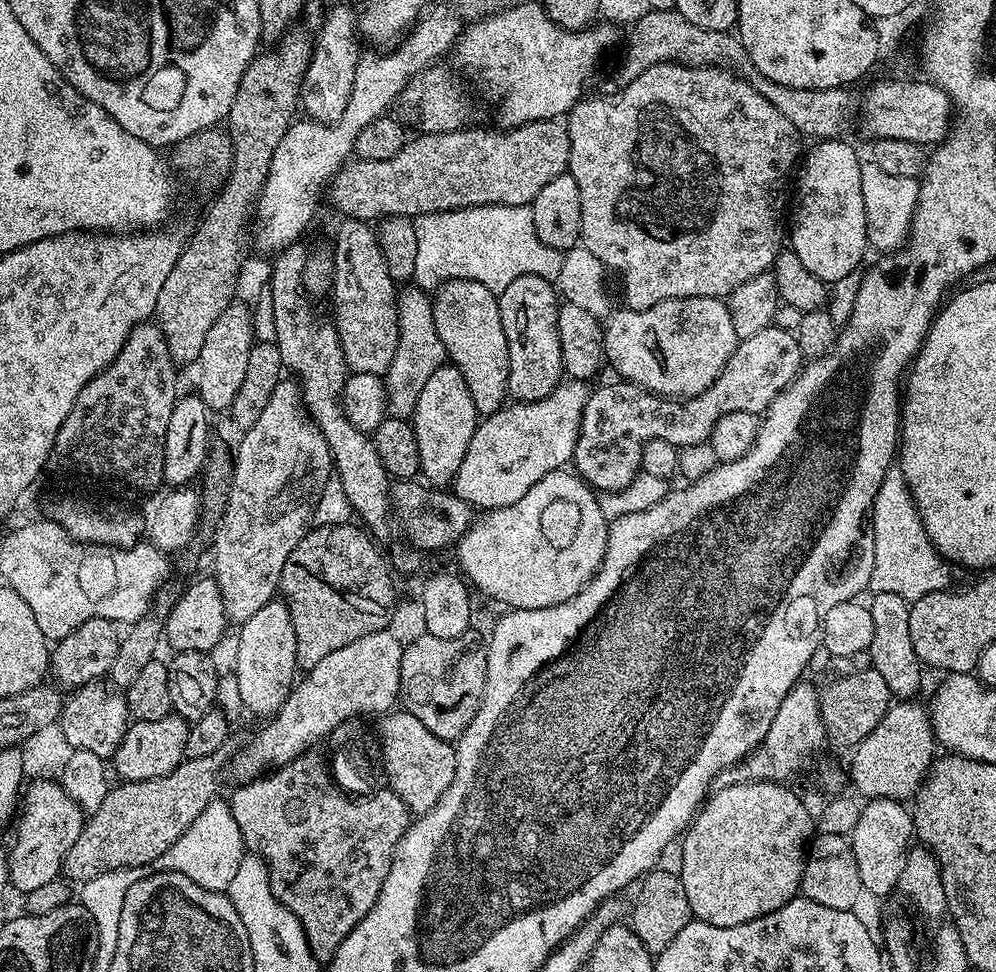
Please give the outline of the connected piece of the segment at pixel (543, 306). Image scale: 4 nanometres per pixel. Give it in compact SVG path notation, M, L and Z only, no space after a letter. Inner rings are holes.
M526 274L522 278L514 278L506 290L498 294L500 313L502 314L502 330L506 330L506 342L508 343L508 396L513 401L541 400L558 387L565 375L562 366L562 346L558 342L558 292L553 281Z

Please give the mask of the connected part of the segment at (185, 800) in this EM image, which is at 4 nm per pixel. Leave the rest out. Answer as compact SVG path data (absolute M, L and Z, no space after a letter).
M231 747L219 748L214 754L206 754L202 758L193 760L185 758L184 761L174 769L168 776L159 776L149 780L129 780L120 782L109 787L106 798L102 806L94 813L91 813L84 821L82 834L78 834L78 842L70 846L70 854L66 854L64 859L63 875L72 882L83 882L90 878L98 878L98 874L106 874L110 870L119 868L133 868L143 864L151 866L154 858L166 854L182 834L206 810L206 806L211 800L217 799L216 787L220 784L220 771L229 767L233 759L234 752Z

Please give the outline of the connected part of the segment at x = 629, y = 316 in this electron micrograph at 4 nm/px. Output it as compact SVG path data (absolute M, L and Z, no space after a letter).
M691 296L683 300L663 300L650 310L634 310L624 306L613 311L604 324L604 355L607 363L617 372L621 381L641 384L648 392L669 398L697 396L716 381L716 376L726 366L730 354L738 343L730 310L723 299L715 296Z

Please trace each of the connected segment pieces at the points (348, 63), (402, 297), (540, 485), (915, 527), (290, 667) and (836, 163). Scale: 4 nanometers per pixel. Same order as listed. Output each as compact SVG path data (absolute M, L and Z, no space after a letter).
M336 4L325 14L324 25L321 26L320 33L315 33L314 36L310 66L300 83L298 104L307 119L316 120L320 124L333 124L335 120L340 120L354 86L356 63L361 58L361 53L356 52L357 36L357 9Z
M404 286L396 297L398 310L398 350L394 354L394 362L390 362L386 373L388 390L388 412L401 418L411 417L416 411L416 399L430 374L445 363L446 353L442 346L442 338L438 338L438 330L434 326L432 301L429 293L423 288Z
M561 470L546 474L546 478L534 482L534 486L530 486L530 490L526 490L526 494L522 494L522 498L518 498L513 504L502 506L501 508L489 508L481 511L473 519L471 526L466 530L466 534L462 534L462 538L456 541L454 545L456 560L460 563L461 568L459 568L459 571L463 573L467 583L476 592L477 590L486 592L492 599L497 600L498 603L508 604L504 606L507 606L509 609L525 608L526 610L538 610L539 608L549 608L554 604L561 604L570 598L574 598L592 581L592 577L596 575L596 572L600 568L600 563L604 561L604 555L606 554L610 520L609 517L605 516L601 501L598 499L598 496L596 500L595 495L597 496L597 493L589 485L585 484L575 471Z
M898 466L890 467L878 486L870 513L870 527L874 538L874 570L868 588L873 593L898 594L899 598L911 602L949 587L949 561L930 542L906 478Z
M280 598L266 602L262 610L256 611L251 618L246 618L244 624L239 625L238 632L240 637L236 640L234 671L238 678L243 707L256 716L275 717L288 695L292 693L294 681L298 676L296 639L287 603Z
M833 138L813 143L814 146L809 150L808 157L806 157L807 152L803 157L798 168L798 175L794 180L796 204L800 209L796 212L796 221L793 224L791 221L790 224L790 248L798 254L802 266L806 266L810 274L814 274L814 278L824 281L829 286L859 269L862 265L860 263L864 260L864 251L869 251L870 248L866 206L862 202L862 174L860 173L862 157L847 144L846 140Z

